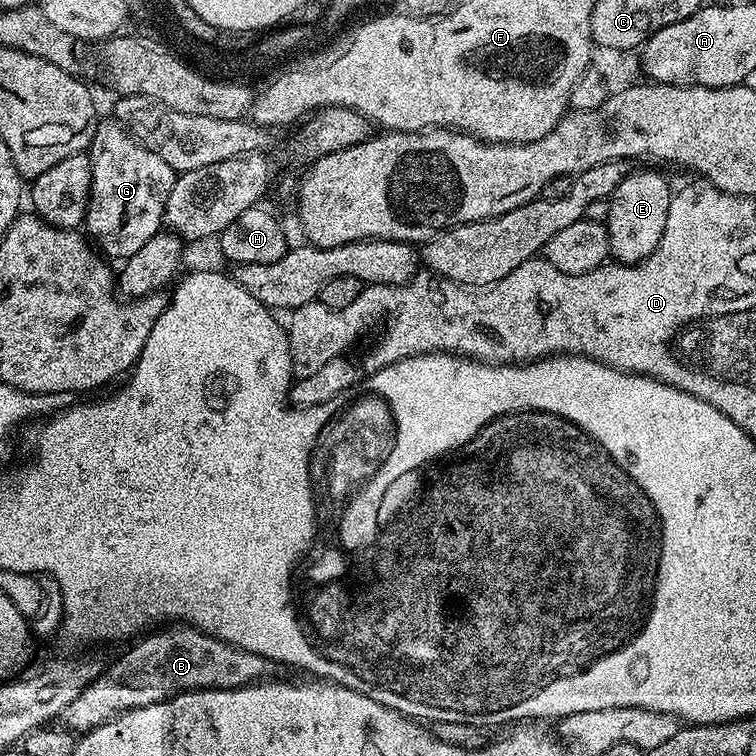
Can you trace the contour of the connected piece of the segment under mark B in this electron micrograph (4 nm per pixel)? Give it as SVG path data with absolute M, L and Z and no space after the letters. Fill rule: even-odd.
M184 622L149 631L128 647L132 646L112 665L108 664L78 694L78 698L66 706L58 717L63 727L73 733L83 734L110 722L131 708L169 700L180 692L193 692L199 688L244 688L247 684L261 683L265 677L275 677L278 671L276 661L268 660L262 654L254 654L250 650L236 648L233 644Z

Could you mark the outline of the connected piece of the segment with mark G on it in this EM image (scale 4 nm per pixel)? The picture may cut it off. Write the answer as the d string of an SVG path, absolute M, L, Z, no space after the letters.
M115 118L101 119L97 123L90 145L90 159L92 193L88 199L88 212L84 215L83 227L91 243L105 257L123 262L136 253L145 242L150 242L150 238L154 238L156 232L161 231L164 224L166 198L170 198L170 190L178 174L170 166L166 166L166 162L162 162L158 154L146 150L146 146L139 144Z

